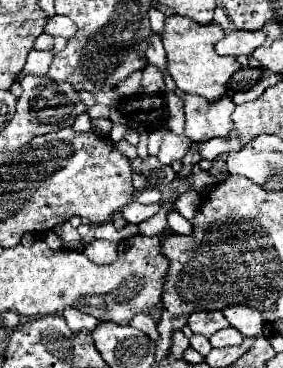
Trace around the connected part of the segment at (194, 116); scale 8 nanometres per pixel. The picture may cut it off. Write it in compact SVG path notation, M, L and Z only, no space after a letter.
M185 95L185 135L191 141L207 141L213 137L229 137L233 127L233 99L223 95L217 103L207 103L205 97Z

